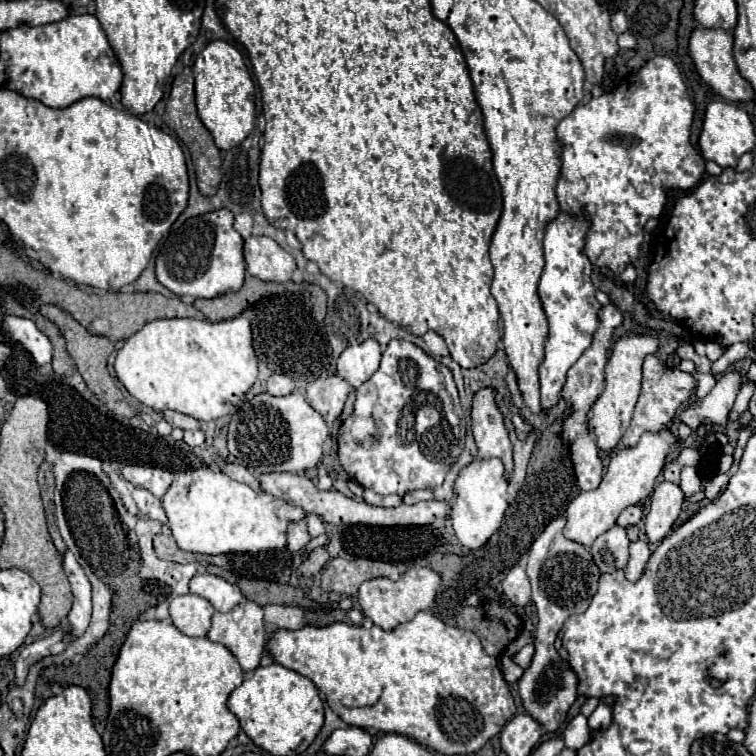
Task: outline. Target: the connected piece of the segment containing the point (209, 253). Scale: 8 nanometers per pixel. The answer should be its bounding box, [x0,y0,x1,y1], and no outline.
[156,210,246,298]

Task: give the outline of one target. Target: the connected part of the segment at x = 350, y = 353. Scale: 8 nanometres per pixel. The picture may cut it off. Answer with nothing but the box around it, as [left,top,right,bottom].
[338,338,380,388]

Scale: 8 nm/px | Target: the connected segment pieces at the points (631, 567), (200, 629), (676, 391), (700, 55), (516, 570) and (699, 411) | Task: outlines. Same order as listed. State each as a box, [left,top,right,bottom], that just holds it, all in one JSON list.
[[626,538,650,580],[170,594,212,636],[622,354,698,446],[688,26,754,102],[502,566,530,606],[678,370,740,430]]

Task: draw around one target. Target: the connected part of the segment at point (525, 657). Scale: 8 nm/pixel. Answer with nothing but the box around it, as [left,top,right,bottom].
[512,644,534,668]

